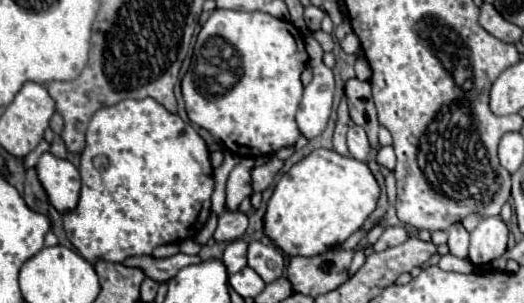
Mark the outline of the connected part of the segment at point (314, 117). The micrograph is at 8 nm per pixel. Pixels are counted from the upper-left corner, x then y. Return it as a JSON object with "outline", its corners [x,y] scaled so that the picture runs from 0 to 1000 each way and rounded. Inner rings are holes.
{"outline":[[[590,119],[582,132],[582,152],[586,152],[586,178],[590,178],[590,211],[597,224],[597,264],[578,297],[578,323],[571,337],[563,396],[567,396],[574,442],[594,462],[594,455],[609,449],[628,403],[639,271],[635,271],[632,224],[624,224],[613,198],[616,165],[605,145],[605,132]]]}

